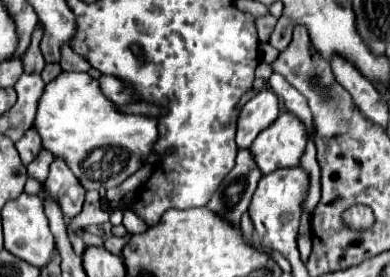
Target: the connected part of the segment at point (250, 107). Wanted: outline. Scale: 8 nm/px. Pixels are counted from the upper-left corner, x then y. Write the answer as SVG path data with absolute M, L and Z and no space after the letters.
M261 91L255 97L251 97L237 119L237 131L235 131L235 143L237 149L249 149L255 137L261 129L269 127L279 115L277 97L271 91Z

